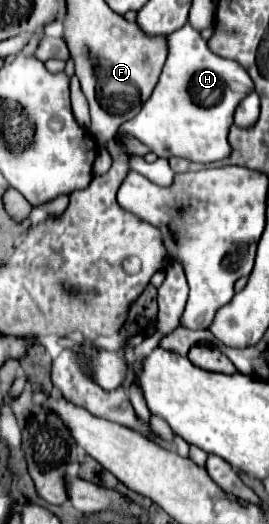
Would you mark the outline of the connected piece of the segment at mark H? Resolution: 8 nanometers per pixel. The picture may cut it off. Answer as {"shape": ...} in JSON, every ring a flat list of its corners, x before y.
{"shape":[[188,24,168,36,168,60,152,96,140,114,124,122,120,130,138,138,160,158,180,156,202,164,222,160,230,156,226,136,234,120,234,110,252,88,248,72,236,60,226,60,210,52,200,32]]}

